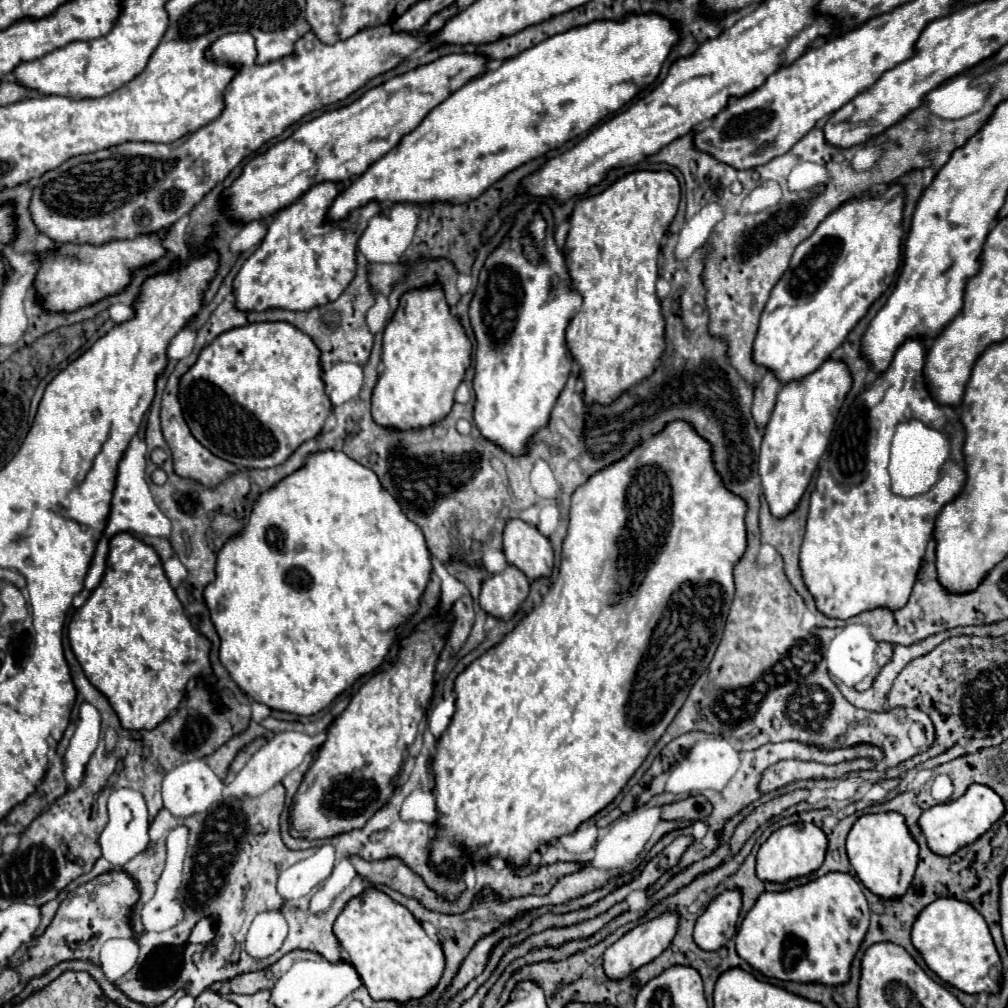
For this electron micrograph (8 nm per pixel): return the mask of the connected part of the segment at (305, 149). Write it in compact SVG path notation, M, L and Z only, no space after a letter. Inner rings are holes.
M462 52L440 56L434 62L370 88L362 98L348 106L324 112L302 124L290 138L274 144L244 166L240 178L226 190L230 200L228 214L232 220L240 222L266 218L292 204L318 182L348 182L352 176L364 174L372 162L388 154L404 134L412 132L434 106L444 102L472 78L482 76L488 62L490 58L484 54Z

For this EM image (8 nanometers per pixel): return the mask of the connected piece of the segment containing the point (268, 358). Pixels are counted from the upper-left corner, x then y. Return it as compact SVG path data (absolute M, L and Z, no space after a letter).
M254 322L248 326L240 326L240 328L232 328L228 332L222 332L218 338L214 338L206 348L202 348L196 364L180 378L180 392L178 392L178 400L184 412L184 420L192 432L192 436L206 446L214 456L228 460L232 464L236 464L238 468L272 468L282 464L302 442L316 438L318 432L324 426L326 416L332 410L332 402L328 400L326 392L324 392L324 382L322 382L322 370L318 364L318 356L320 350L316 348L316 344L312 342L312 338L304 332L300 332L296 326L288 324L288 322Z

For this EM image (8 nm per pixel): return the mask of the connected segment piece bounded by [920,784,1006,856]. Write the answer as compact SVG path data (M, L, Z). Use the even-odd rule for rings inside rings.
M972 784L966 790L966 794L960 796L958 800L952 800L948 804L938 804L938 806L926 810L920 816L920 826L928 840L930 850L940 856L950 856L964 844L970 844L976 838L980 838L984 832L988 832L990 826L994 822L998 822L1004 814L1006 814L1006 806L1004 806L1002 798L990 786Z

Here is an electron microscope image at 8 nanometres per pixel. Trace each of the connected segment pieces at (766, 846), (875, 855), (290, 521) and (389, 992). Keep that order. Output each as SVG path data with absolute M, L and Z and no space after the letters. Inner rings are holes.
M788 824L770 834L770 838L760 846L756 856L756 874L768 882L786 882L792 878L806 876L818 870L824 862L824 854L828 848L828 838L816 824Z
M898 812L860 816L846 838L846 850L848 850L850 864L856 870L856 876L870 892L882 898L902 896L908 890L908 884L912 882L918 864L918 852L920 852L918 842L912 838L908 830L906 818Z
M342 450L314 452L308 456L302 468L284 476L278 484L274 484L270 490L258 496L246 526L238 534L230 536L218 552L216 578L204 588L204 602L210 610L210 620L220 636L220 662L228 670L232 680L240 686L240 690L256 702L296 716L316 714L322 708L326 708L338 694L350 688L360 676L380 666L380 662L384 660L394 642L400 624L404 624L406 618L418 608L418 598L426 588L430 572L432 562L424 534L412 520L408 520L408 516L402 512L400 504L390 496L390 492L384 490L376 472L346 456Z
M378 888L364 890L344 906L334 922L334 936L348 952L350 964L374 1000L406 1002L410 998L422 998L442 976L444 954L440 944L430 940L408 908Z

